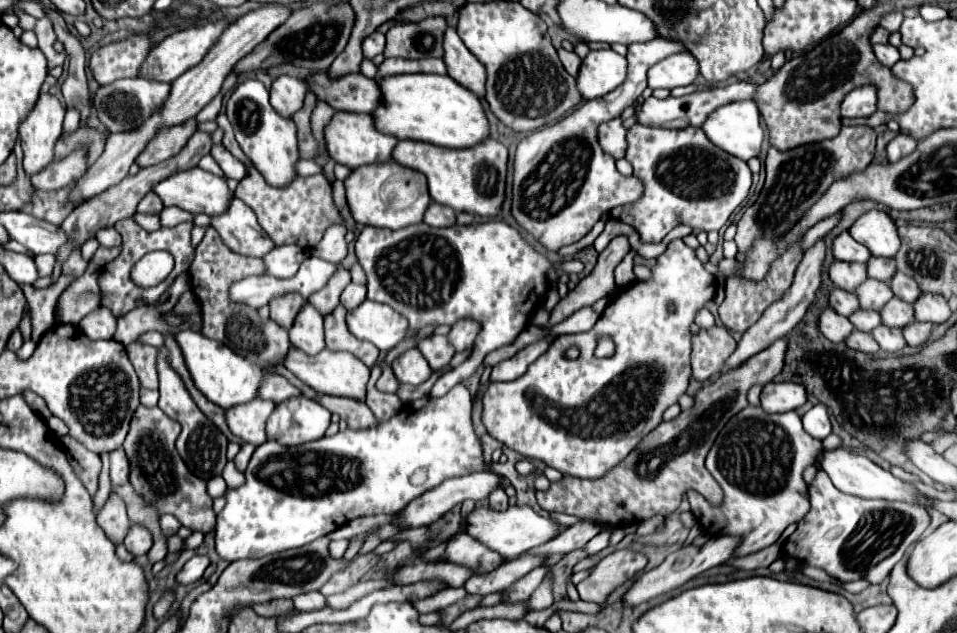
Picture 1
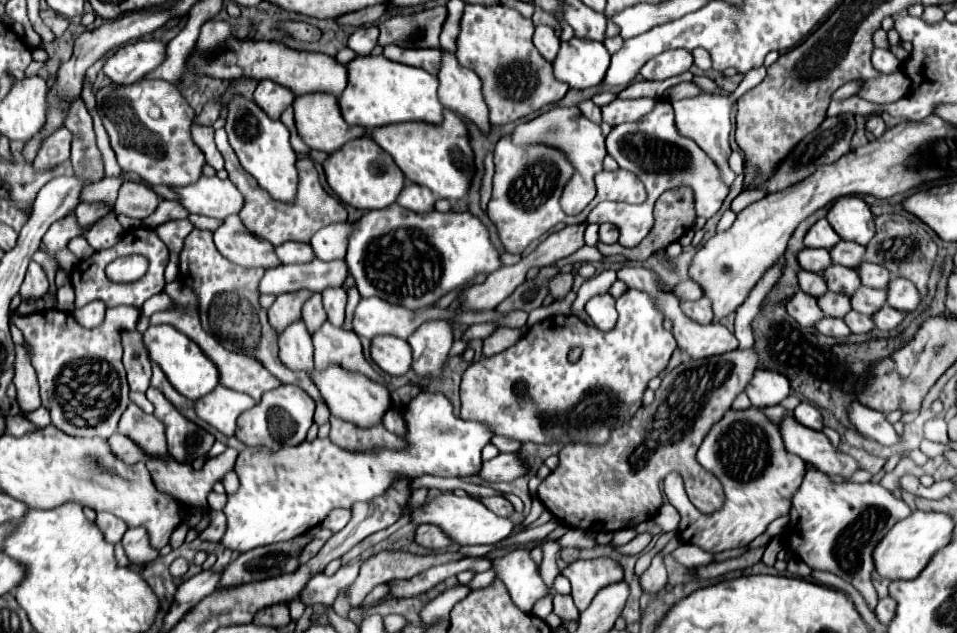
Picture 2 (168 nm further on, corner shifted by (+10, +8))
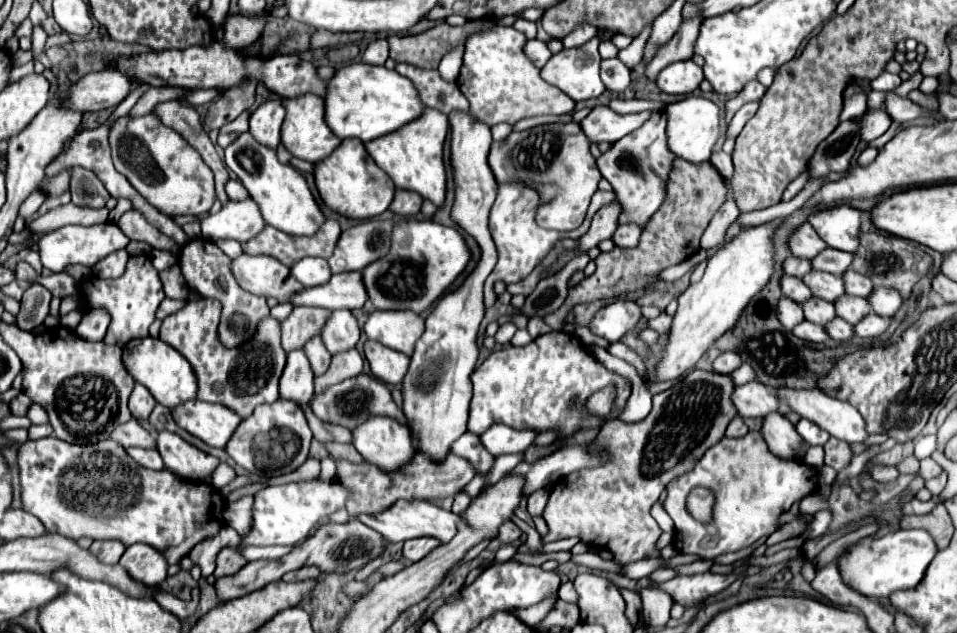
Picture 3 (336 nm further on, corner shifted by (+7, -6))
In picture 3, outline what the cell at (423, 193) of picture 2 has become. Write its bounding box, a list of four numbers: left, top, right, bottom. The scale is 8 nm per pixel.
[390,189,422,217]

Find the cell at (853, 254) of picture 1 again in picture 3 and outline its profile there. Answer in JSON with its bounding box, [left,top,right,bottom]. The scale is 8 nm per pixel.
[790,223,828,259]

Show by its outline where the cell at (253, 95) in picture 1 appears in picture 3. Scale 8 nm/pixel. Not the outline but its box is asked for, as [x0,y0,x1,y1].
[224,131,324,235]

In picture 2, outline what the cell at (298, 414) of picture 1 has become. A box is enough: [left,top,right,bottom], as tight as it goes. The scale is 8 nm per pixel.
[235,385,315,451]

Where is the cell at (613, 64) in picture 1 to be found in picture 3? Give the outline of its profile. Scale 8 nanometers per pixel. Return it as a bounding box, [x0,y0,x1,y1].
[542,37,606,101]

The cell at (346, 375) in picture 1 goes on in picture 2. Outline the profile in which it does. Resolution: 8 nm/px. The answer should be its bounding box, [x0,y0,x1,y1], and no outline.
[309,365,391,427]

